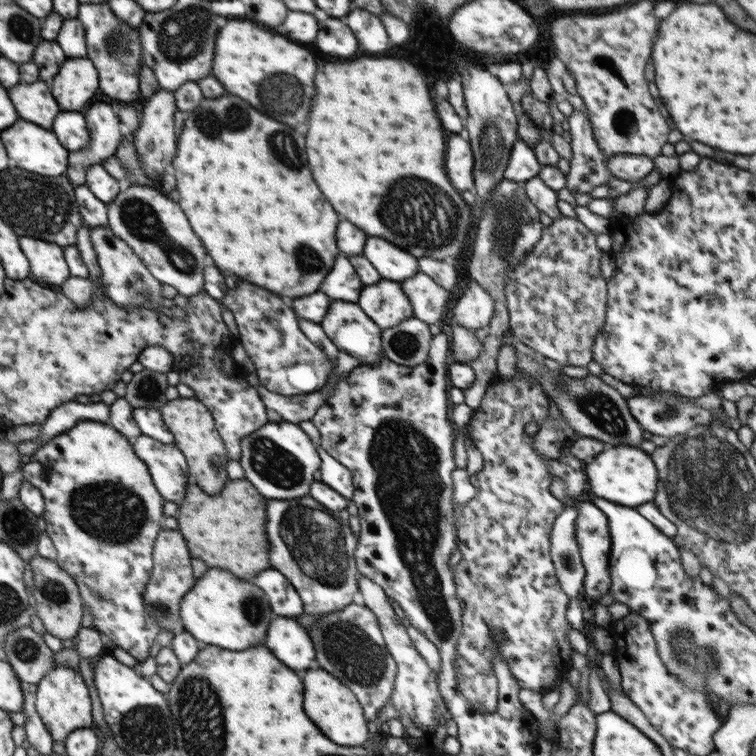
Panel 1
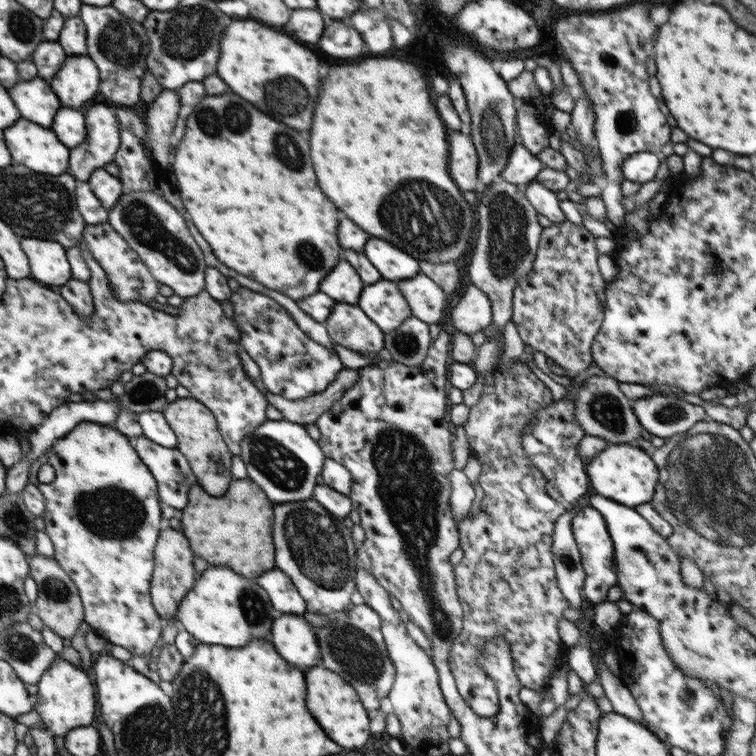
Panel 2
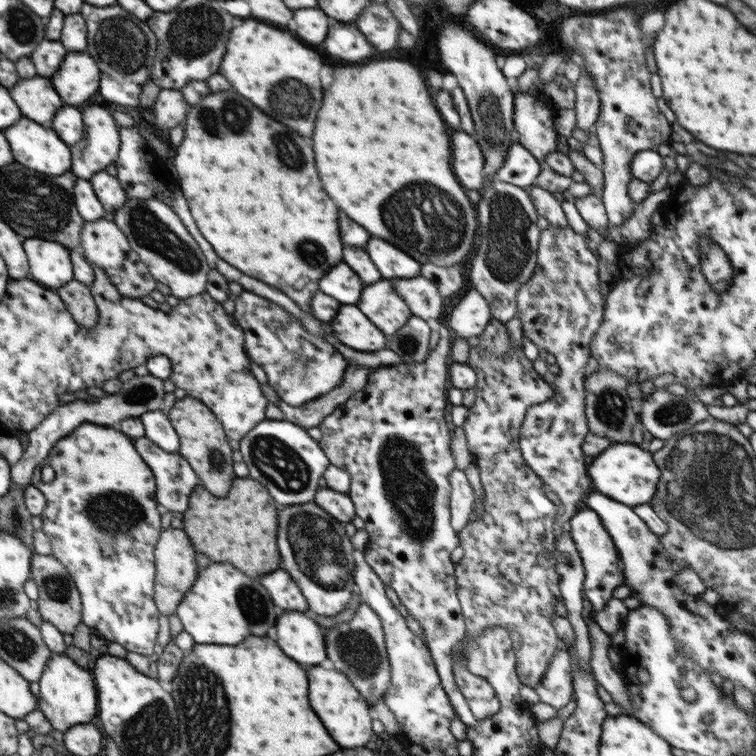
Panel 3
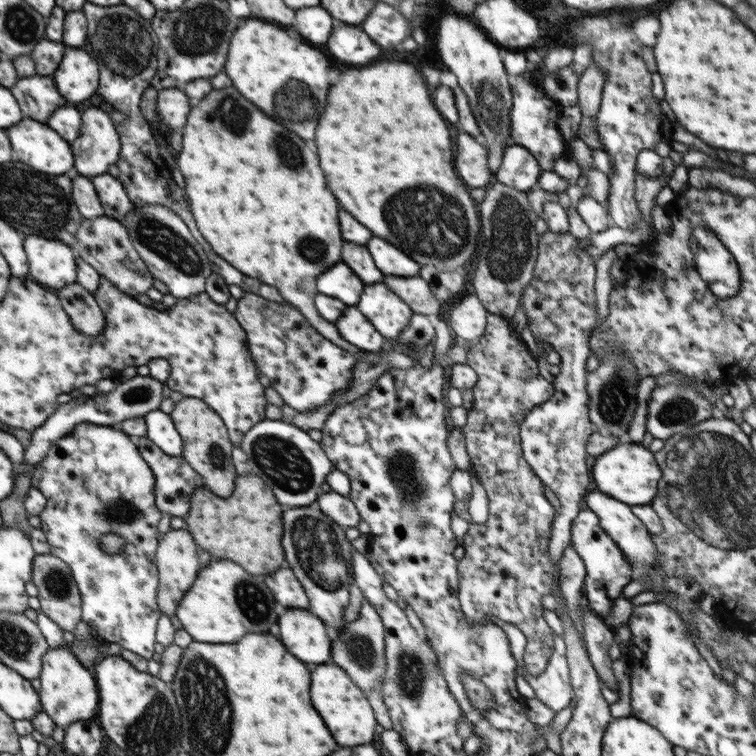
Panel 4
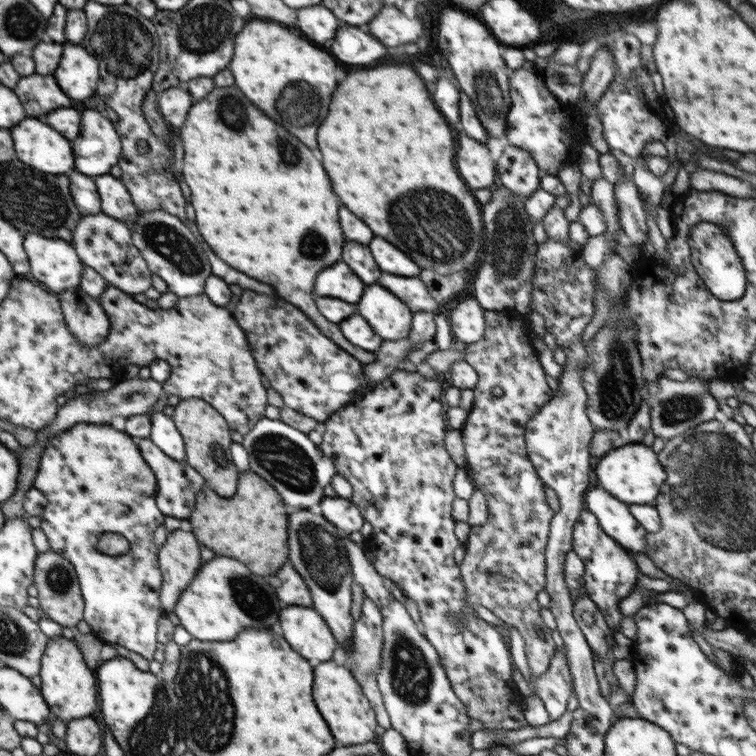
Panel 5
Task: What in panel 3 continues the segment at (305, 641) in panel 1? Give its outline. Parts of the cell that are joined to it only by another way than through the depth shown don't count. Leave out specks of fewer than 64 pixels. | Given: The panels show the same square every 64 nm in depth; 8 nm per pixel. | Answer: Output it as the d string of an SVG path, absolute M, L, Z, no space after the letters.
M290 611L284 612L276 620L278 646L292 660L302 666L327 664L327 650L324 631L311 613Z

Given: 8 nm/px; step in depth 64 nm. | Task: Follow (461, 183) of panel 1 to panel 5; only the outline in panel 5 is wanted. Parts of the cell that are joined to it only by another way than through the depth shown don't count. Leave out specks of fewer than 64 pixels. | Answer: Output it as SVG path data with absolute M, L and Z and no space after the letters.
M460 134L456 168L472 191L491 189L498 183L496 164L485 144Z

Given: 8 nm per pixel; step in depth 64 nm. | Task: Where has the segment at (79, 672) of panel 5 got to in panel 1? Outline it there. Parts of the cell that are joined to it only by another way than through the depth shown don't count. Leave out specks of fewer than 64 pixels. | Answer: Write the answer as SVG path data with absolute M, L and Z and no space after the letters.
M55 665L55 667L40 680L36 690L35 707L41 720L46 725L47 731L56 740L66 741L68 736L76 729L91 728L92 700L88 686L80 673L72 667Z

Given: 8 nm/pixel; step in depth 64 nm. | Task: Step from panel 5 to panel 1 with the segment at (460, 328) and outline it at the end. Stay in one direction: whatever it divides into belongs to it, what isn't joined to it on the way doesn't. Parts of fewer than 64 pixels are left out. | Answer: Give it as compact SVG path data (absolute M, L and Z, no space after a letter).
M471 280L452 312L453 323L475 331L490 324L494 299L476 281Z

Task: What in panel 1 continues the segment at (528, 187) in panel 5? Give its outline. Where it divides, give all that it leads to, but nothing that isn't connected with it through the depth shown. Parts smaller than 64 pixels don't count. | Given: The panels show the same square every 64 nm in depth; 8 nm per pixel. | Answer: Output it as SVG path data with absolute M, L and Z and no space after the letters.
M520 139L514 144L509 156L509 163L504 171L504 179L512 182L525 183L539 173L542 165L536 155Z

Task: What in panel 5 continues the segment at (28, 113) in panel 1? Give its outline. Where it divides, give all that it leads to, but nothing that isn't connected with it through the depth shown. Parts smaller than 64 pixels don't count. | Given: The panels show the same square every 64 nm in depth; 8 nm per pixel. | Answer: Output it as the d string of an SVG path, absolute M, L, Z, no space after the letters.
M34 74L30 78L22 78L14 88L20 98L24 98L24 106L28 106L30 116L44 116L56 108L72 106L72 100L60 90L52 76Z

